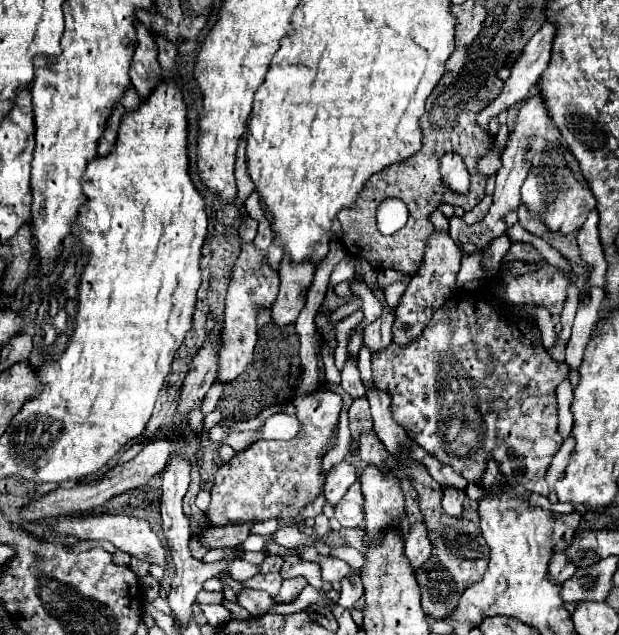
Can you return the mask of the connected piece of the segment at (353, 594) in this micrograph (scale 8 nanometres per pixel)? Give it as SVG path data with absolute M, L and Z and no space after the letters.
M358 574L346 576L342 578L342 590L340 590L340 598L338 598L338 606L346 608L346 610L354 610L356 602L364 596L364 586Z

